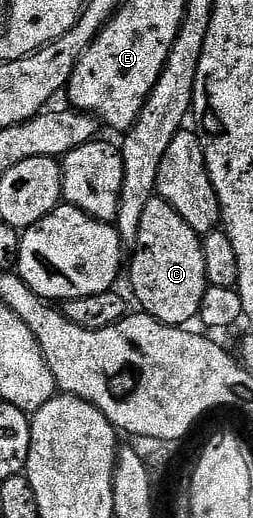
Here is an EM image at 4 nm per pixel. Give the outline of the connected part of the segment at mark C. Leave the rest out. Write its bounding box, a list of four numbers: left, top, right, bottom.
[129,195,209,327]

